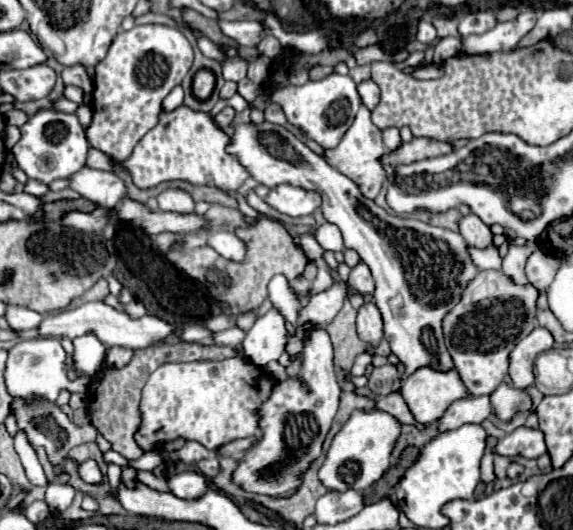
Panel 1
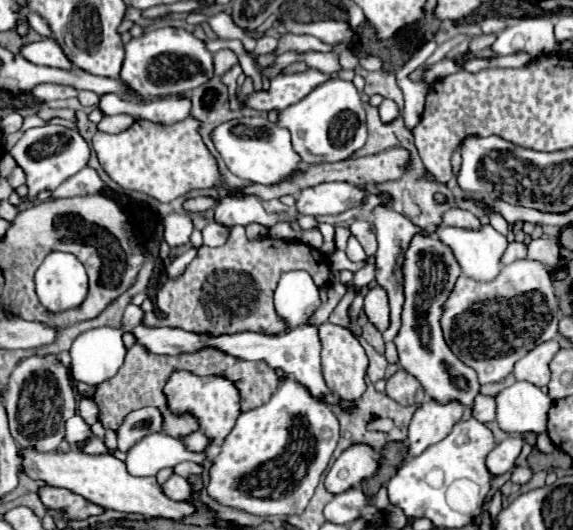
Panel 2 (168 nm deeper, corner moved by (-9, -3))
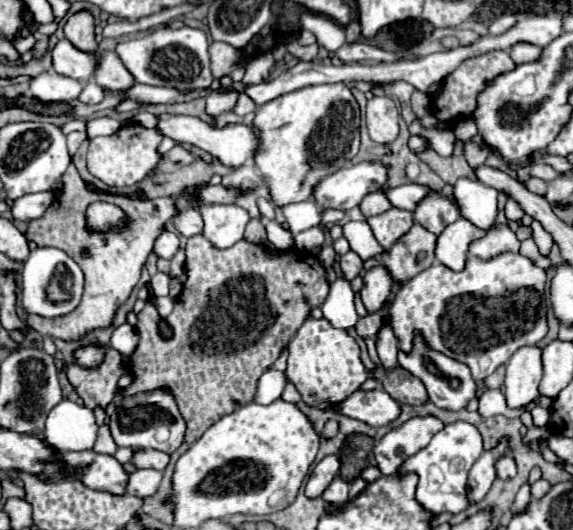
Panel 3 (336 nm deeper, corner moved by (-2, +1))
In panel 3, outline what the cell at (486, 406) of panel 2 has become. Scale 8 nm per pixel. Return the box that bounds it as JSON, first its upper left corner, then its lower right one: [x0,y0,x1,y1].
[478,388,510,418]

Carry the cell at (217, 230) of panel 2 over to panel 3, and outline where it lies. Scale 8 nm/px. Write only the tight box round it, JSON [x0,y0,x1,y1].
[172,196,204,238]

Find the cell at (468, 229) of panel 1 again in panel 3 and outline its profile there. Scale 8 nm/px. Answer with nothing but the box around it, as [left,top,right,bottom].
[414,192,458,236]

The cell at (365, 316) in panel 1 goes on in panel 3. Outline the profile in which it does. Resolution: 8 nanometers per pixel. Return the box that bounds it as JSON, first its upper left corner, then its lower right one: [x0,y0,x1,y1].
[360,264,394,312]

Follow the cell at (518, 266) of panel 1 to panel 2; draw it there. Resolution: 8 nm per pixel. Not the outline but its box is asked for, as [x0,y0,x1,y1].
[503,242,527,264]

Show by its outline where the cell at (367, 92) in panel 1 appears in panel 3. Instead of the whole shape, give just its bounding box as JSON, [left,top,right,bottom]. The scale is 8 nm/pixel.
[366,96,400,144]

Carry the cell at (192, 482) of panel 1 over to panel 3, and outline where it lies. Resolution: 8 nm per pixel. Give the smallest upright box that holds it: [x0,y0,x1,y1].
[126,470,162,498]

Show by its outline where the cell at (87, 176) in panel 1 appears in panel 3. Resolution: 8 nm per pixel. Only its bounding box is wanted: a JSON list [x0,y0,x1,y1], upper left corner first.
[10,192,54,222]

